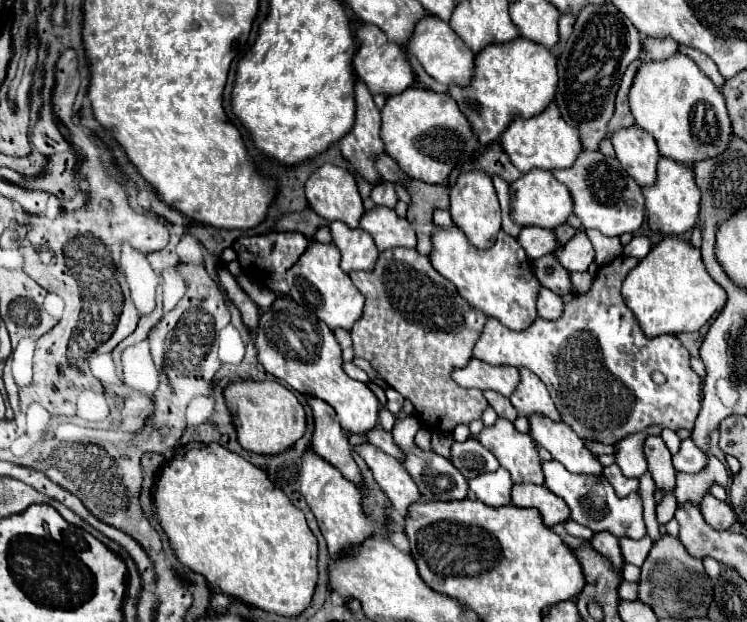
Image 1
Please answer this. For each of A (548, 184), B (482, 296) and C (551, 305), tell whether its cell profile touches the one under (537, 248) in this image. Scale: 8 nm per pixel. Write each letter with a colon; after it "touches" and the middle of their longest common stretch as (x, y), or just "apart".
A: touches (538, 226)
B: touches (523, 249)
C: apart

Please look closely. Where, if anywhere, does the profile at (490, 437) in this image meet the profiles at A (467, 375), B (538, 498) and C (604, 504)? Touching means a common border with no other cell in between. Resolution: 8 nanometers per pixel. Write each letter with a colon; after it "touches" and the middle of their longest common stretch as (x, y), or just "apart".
A: apart
B: touches (529, 483)
C: touches (542, 472)

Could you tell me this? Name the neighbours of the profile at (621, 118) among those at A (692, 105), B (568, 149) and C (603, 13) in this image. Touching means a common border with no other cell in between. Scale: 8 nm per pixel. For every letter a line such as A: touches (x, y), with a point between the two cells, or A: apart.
A: touches (629, 90)
B: apart
C: touches (616, 93)

